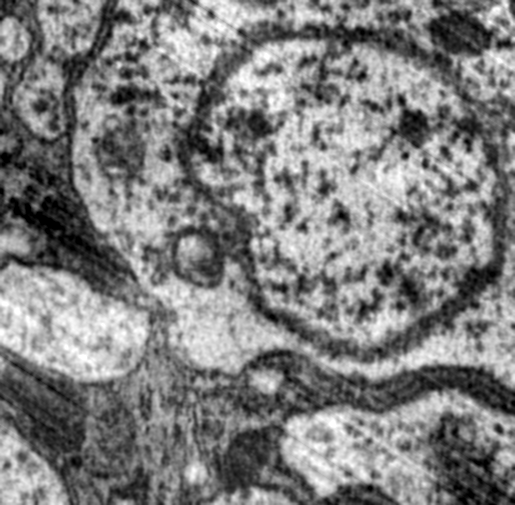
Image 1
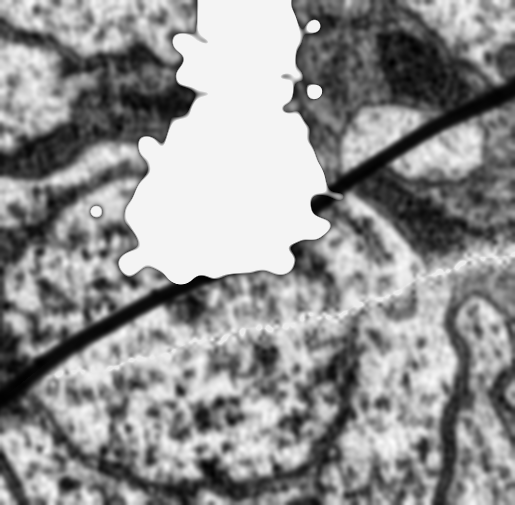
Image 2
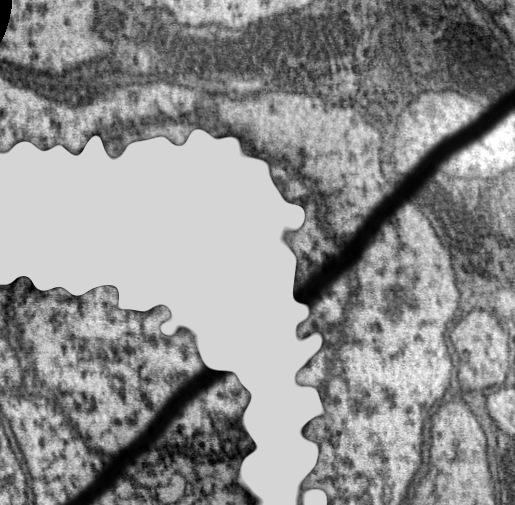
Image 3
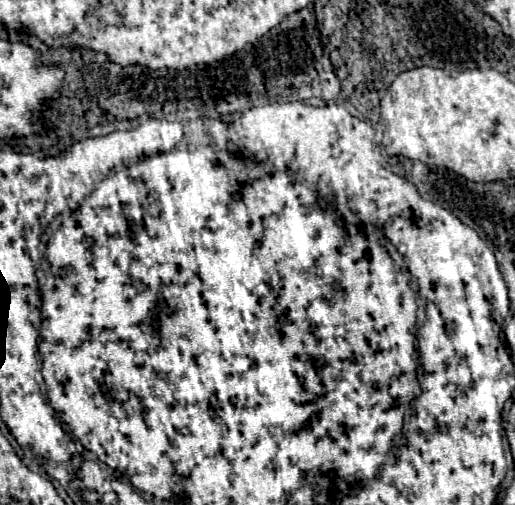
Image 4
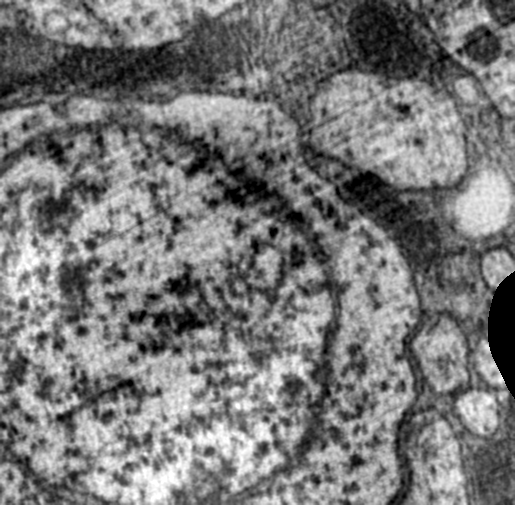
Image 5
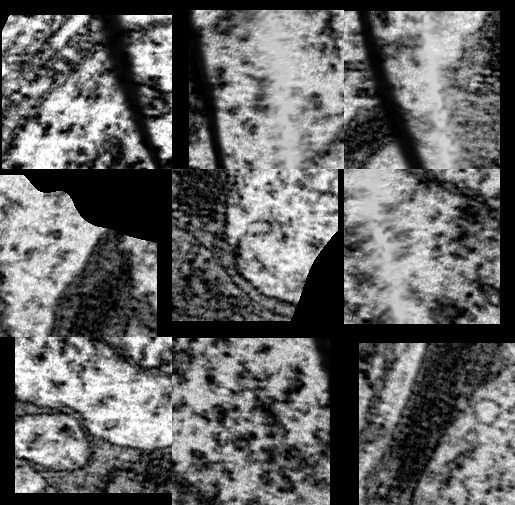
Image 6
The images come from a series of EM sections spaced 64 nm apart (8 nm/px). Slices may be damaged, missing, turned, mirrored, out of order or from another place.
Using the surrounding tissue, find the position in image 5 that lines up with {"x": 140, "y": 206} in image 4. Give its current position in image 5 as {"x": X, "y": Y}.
{"x": 61, "y": 182}

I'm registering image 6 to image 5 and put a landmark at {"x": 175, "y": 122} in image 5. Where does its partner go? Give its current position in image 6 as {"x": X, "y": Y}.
{"x": 336, "y": 148}

